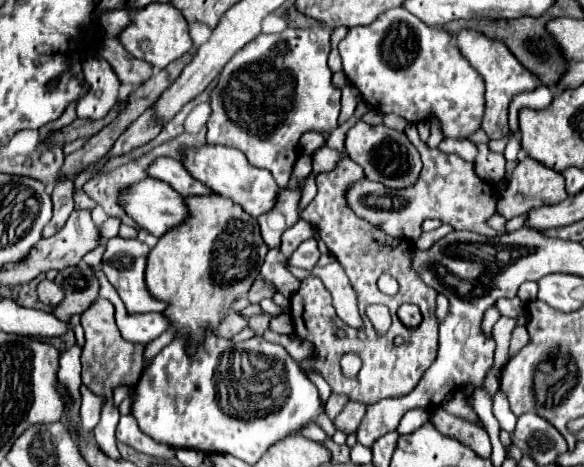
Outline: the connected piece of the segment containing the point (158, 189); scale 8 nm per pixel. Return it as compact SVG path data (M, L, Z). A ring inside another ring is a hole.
M146 178L140 184L134 184L132 188L128 188L122 196L122 206L126 208L128 216L134 218L138 228L152 232L154 236L164 236L168 230L180 226L188 218L186 200L172 186L156 178Z

